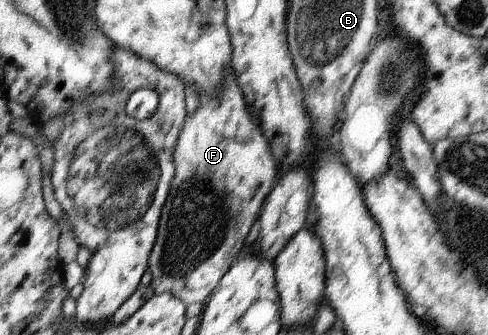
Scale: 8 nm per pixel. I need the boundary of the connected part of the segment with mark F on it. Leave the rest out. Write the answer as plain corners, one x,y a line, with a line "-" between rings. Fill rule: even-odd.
231,75
231,79
227,79
227,91
223,91
223,95
219,93
217,96
201,98
200,107
191,117
187,116
184,129
180,132
179,143
176,144
174,151
174,164
176,165
176,170
172,179
172,186
160,213
162,217
160,219
158,241
155,242
154,251
150,259
150,286
155,295
163,292
173,293
183,303
191,305
191,303
204,302
207,296
217,289
218,283
222,281
227,271
230,270
235,259
243,253
243,247
245,247
247,235
249,235
249,231
251,231
251,227
255,223
255,217
257,217
257,213
259,213
265,197
271,193
271,185
273,185
273,181
277,177
277,161
273,159
273,155
269,151
269,145
267,145
267,139
263,137
259,125
251,119
251,113
247,111
247,103
243,99
243,91
239,89
239,85
237,85
237,81
235,81
233,75

